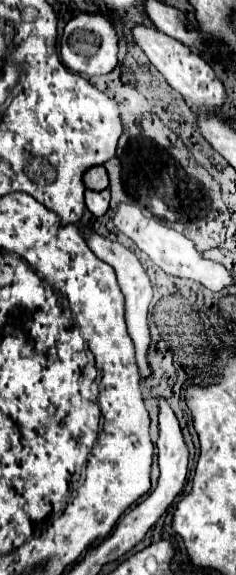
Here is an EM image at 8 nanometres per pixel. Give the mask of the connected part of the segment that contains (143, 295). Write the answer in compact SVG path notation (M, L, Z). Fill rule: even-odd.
M84 230L86 234L86 240L88 240L88 246L92 248L92 252L102 258L104 262L108 262L116 276L118 276L118 284L120 284L120 290L124 292L124 304L126 304L126 324L128 324L128 334L134 342L134 350L136 350L136 362L138 362L138 368L140 368L140 382L144 382L148 376L152 376L152 368L150 368L150 362L148 362L148 348L150 348L150 330L148 330L148 306L150 306L150 300L152 300L152 284L146 276L146 270L142 268L140 260L134 256L132 250L124 248L122 244L118 242L112 242L108 238L102 238L98 236L96 232L92 230Z

